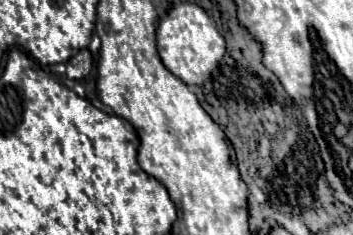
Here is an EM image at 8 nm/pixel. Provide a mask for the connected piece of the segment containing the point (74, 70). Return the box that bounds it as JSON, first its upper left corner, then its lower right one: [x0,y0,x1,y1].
[65,49,91,79]

